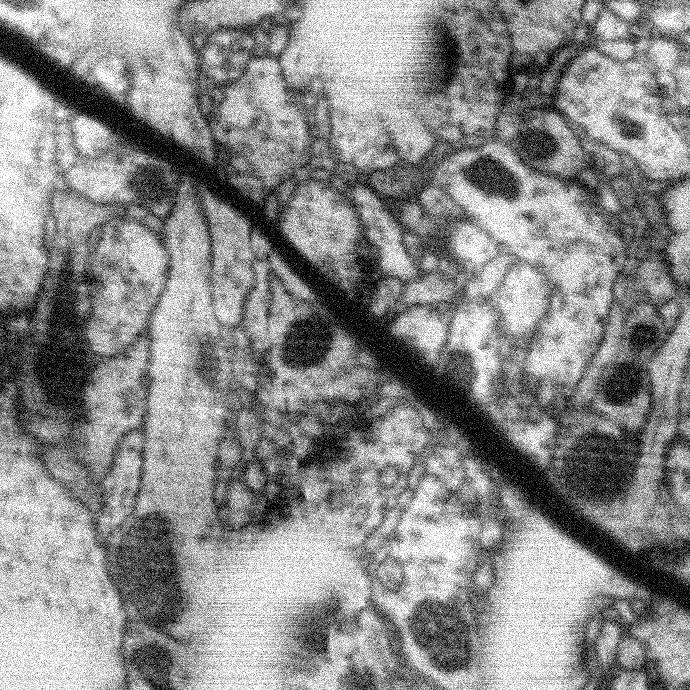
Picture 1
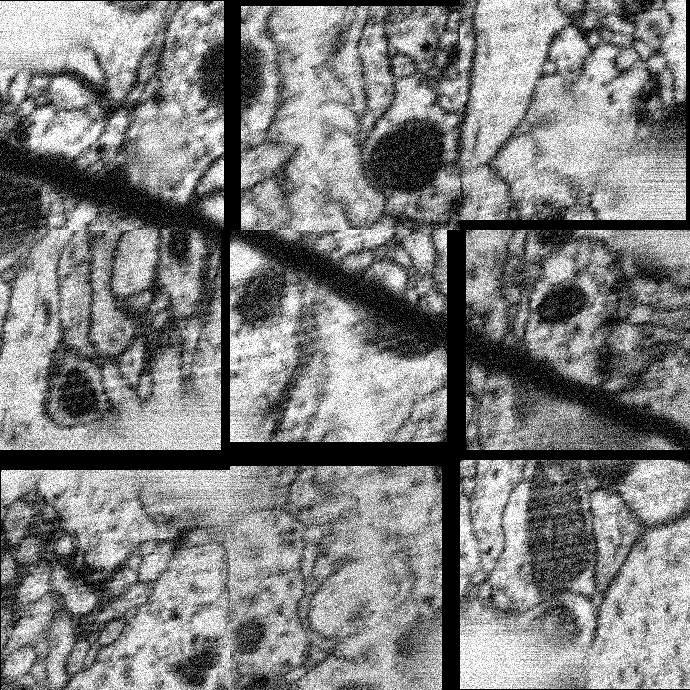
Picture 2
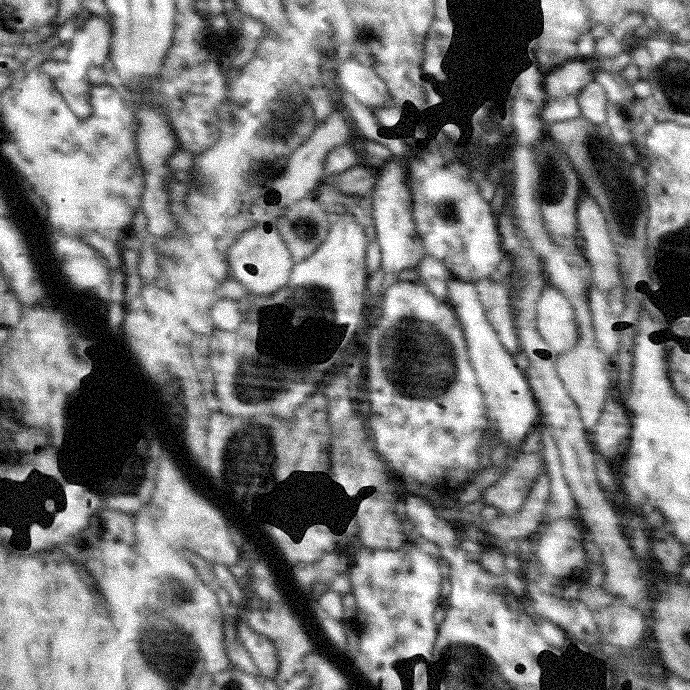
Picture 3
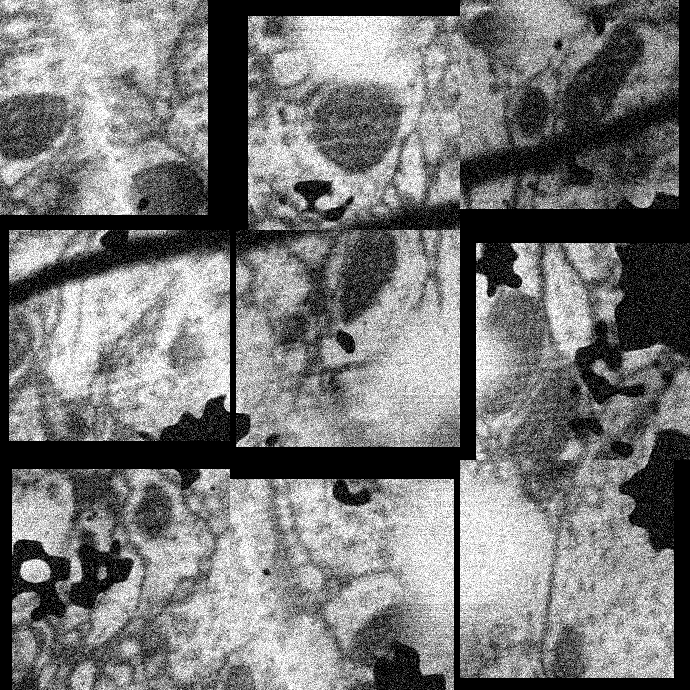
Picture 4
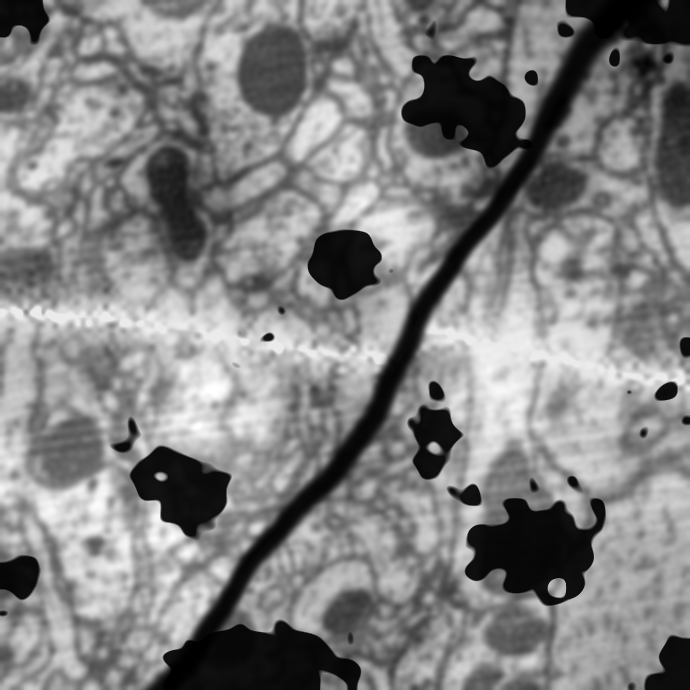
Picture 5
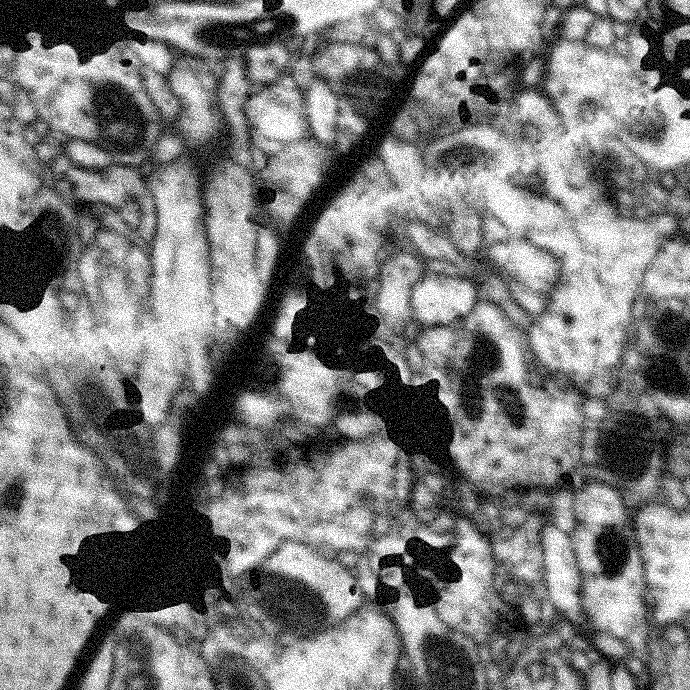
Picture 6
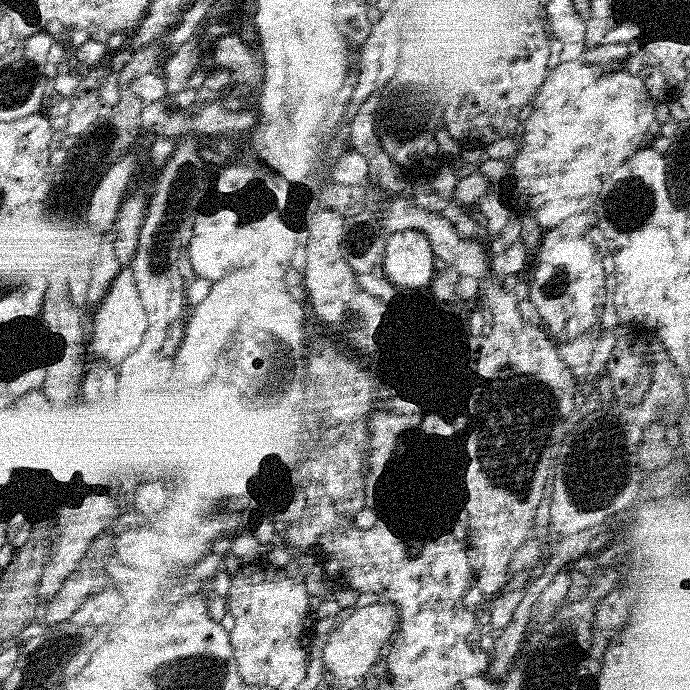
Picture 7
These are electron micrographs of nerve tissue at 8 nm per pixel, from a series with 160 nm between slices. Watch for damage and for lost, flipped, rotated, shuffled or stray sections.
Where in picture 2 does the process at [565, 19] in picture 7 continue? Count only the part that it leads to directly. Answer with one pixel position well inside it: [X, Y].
[569, 48]

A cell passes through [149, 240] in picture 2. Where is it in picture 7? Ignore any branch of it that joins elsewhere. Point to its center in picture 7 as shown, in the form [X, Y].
[122, 321]

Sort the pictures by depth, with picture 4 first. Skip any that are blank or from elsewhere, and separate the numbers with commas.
4, 6, 1, 5, 2, 3, 7

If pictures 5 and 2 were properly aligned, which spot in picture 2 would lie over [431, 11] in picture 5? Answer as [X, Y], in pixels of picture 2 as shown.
[411, 33]

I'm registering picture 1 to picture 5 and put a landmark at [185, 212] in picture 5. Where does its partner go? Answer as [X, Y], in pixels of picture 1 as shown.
[519, 199]

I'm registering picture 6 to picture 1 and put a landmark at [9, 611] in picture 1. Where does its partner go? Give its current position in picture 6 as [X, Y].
[33, 608]

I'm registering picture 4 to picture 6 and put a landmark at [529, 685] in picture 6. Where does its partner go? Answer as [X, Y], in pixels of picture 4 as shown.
[172, 684]

